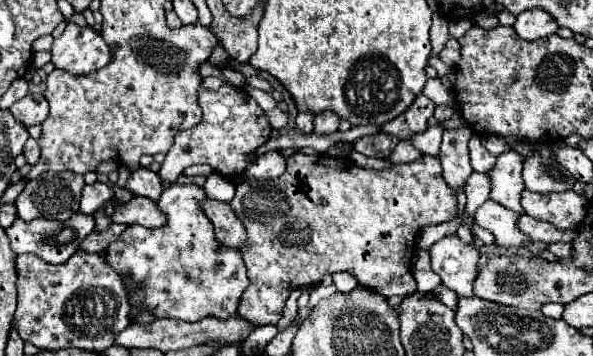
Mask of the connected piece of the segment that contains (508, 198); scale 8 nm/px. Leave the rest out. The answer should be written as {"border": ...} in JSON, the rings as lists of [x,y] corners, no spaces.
{"border":[[[511,149],[511,151],[499,155],[497,165],[487,173],[491,179],[489,199],[493,199],[499,205],[513,209],[517,213],[523,213],[521,205],[519,205],[521,191],[525,189],[521,169],[523,169],[523,157]]]}

